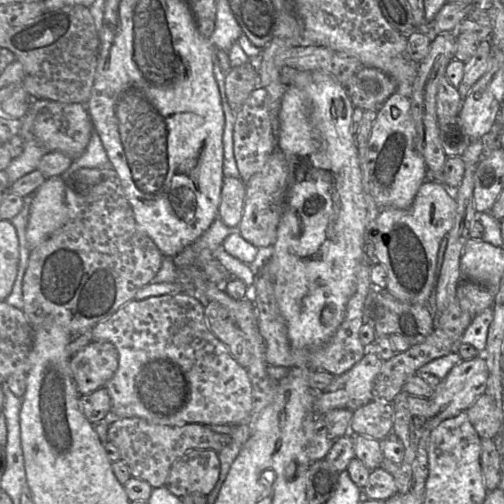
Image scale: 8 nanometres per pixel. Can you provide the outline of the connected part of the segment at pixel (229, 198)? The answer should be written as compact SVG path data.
M224 177L218 217L228 227L237 229L244 211L245 196L245 182L236 177Z

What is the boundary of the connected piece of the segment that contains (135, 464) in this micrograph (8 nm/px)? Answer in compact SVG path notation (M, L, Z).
M142 418L116 419L108 428L108 441L119 450L121 461L127 465L131 477L147 482L152 488L166 484L174 463L193 450L221 451L228 446L232 438L230 434L218 433L204 424L187 424L179 427L150 423Z

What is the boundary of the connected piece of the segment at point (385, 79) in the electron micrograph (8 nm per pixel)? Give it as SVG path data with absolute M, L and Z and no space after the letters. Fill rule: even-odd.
M364 66L346 82L345 89L354 107L378 110L396 91L396 83L382 70Z

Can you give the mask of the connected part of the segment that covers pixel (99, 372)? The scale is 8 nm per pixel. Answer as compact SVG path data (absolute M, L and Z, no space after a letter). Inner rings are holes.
M110 342L88 344L72 356L70 367L80 395L88 395L113 377L118 368L118 352Z

